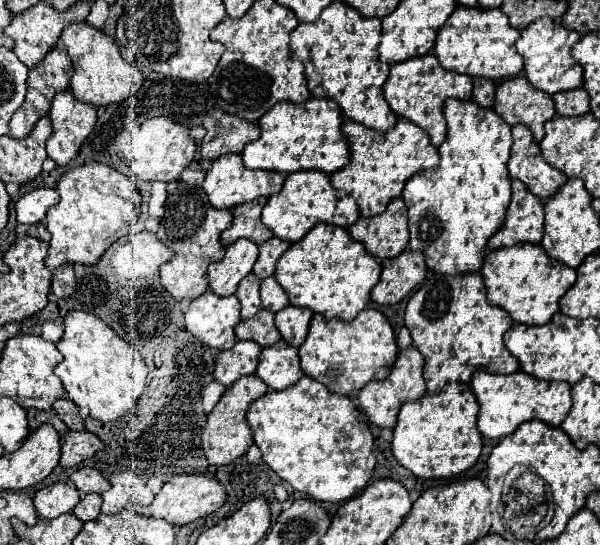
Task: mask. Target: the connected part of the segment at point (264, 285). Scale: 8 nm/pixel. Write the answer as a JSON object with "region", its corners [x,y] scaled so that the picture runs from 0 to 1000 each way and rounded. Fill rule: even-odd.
{"region":[[[443,508],[433,519],[433,545],[437,545],[437,563],[460,574],[480,560],[480,541],[467,527],[467,519],[457,508]]]}

